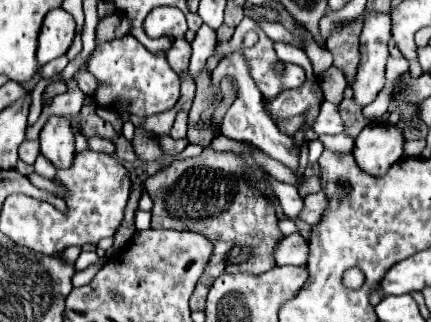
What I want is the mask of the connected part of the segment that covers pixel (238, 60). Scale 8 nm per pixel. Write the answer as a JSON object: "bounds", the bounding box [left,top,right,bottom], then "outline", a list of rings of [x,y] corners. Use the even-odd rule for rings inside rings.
{"bounds":[214,52,298,168],"outline":[[[234,52],[230,56],[226,56],[214,70],[214,76],[232,76],[238,84],[238,98],[234,100],[234,104],[228,108],[224,120],[222,120],[222,128],[220,134],[226,134],[232,140],[242,140],[242,142],[250,142],[254,146],[258,146],[260,150],[264,150],[268,156],[280,160],[282,164],[286,164],[288,168],[296,168],[298,166],[298,154],[296,148],[292,148],[292,138],[286,136],[284,132],[278,130],[276,124],[272,124],[272,120],[268,120],[268,116],[264,116],[264,104],[262,104],[262,94],[256,88],[252,76],[250,76],[250,68],[246,64],[246,58],[242,52]]]}

